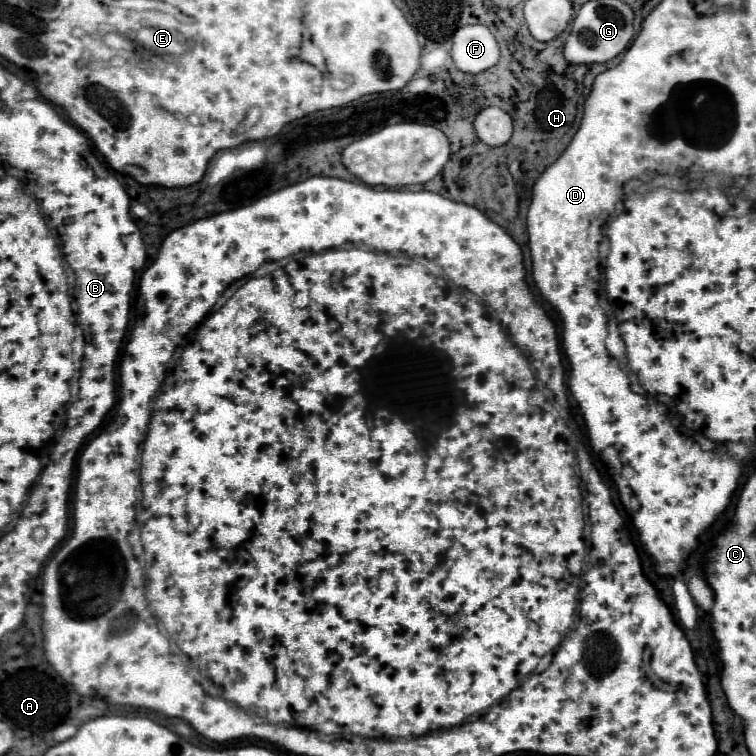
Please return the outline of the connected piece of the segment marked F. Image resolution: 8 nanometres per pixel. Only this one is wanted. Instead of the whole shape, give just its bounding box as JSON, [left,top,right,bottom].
[452,25,500,73]

